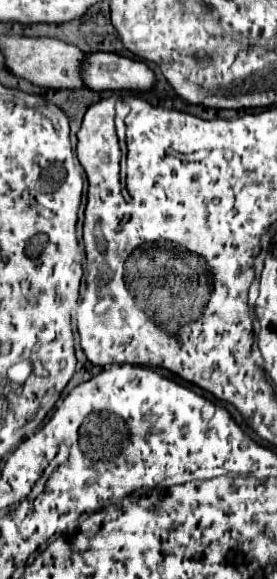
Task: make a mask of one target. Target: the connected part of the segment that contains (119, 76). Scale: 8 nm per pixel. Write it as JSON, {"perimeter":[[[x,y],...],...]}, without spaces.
{"perimeter":[[[91,52],[83,60],[81,78],[91,90],[149,90],[153,72],[145,62],[113,52]]]}

